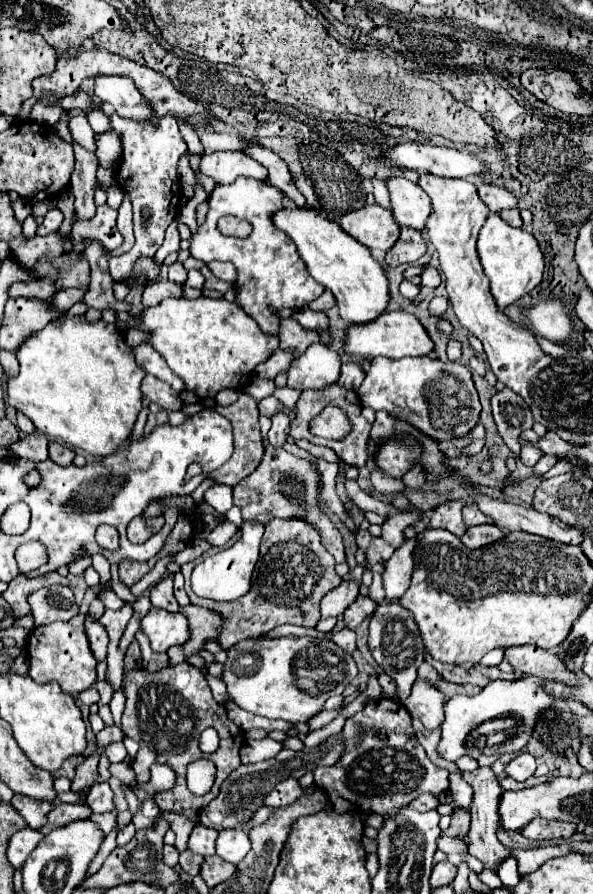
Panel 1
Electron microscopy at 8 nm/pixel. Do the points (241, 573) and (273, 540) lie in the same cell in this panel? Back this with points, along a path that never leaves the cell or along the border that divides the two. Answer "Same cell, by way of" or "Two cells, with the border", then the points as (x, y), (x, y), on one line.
Two cells, with the border (233, 601), (244, 596), (250, 590), (252, 575), (259, 559), (260, 543), (264, 536), (264, 531), (266, 531), (266, 523)

